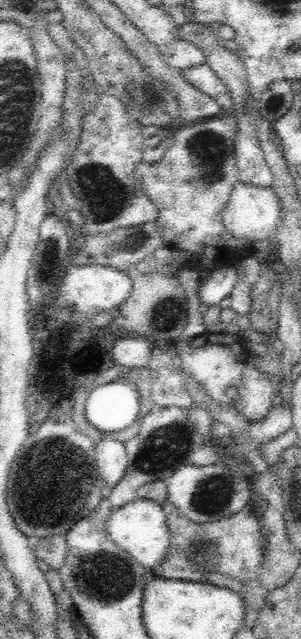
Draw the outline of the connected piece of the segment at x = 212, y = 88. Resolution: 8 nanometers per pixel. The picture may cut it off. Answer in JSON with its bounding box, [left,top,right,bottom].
[183,63,235,110]

